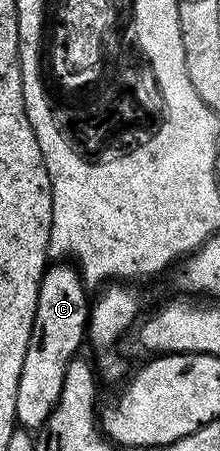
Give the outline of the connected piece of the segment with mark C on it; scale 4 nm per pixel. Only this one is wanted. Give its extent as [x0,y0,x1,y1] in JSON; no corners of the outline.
[16,263,90,431]

